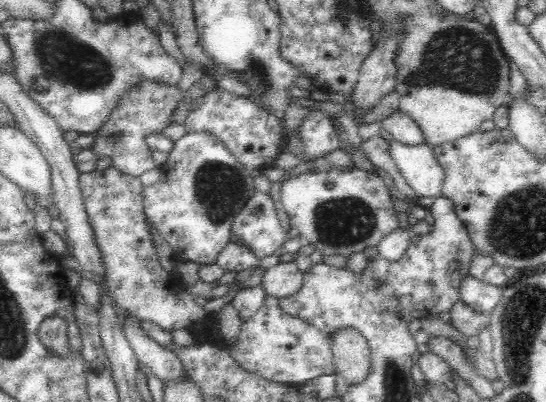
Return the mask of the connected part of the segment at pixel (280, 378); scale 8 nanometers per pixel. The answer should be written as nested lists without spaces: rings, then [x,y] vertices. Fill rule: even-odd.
[[[269,295],[256,314],[240,324],[240,336],[234,346],[230,347],[221,337],[216,337],[214,344],[228,348],[246,372],[255,372],[270,382],[302,385],[322,374],[335,374],[336,370],[329,338],[302,318],[283,312],[279,299]]]

